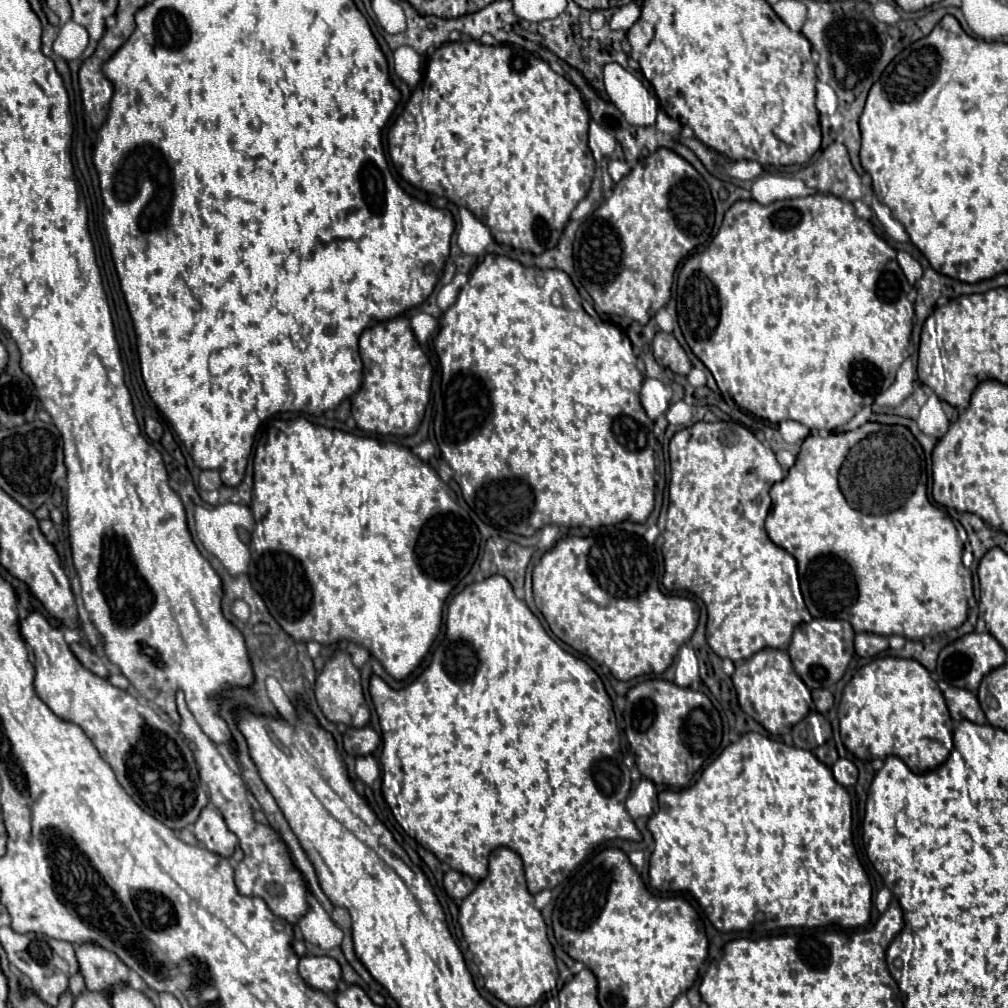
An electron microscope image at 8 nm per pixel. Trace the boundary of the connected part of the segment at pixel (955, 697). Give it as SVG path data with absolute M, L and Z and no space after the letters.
M951 686L943 692L943 696L945 696L947 708L951 712L951 718L955 722L961 722L961 720L971 720L975 724L985 724L987 722L983 710L979 706L979 700L973 692Z

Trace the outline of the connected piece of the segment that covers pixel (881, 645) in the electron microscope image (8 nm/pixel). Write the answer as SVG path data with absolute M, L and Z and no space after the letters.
M861 632L855 636L855 652L863 658L873 658L873 656L885 652L887 648L889 648L889 642L885 636L869 634L869 632Z

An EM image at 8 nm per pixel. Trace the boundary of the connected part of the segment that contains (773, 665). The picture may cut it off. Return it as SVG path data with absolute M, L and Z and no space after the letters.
M759 650L749 660L735 664L735 674L731 676L731 680L737 690L741 710L749 714L755 722L759 722L773 736L785 734L809 712L809 688L795 674L789 654L785 650Z

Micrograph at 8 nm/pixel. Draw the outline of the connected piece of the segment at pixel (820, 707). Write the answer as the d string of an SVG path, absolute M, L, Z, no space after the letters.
M817 688L817 690L811 690L811 694L813 694L813 702L817 706L817 712L825 714L833 706L833 694L829 690Z

